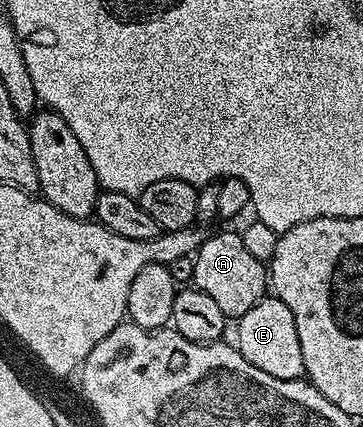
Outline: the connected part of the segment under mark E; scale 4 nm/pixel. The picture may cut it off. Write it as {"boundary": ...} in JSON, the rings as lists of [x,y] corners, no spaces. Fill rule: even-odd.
{"boundary":[[[267,295],[248,314],[237,317],[238,340],[236,347],[238,352],[256,370],[264,370],[264,374],[272,374],[272,378],[281,380],[303,379],[306,367],[304,366],[304,354],[300,354],[300,334],[296,334],[296,322],[292,319],[292,310],[284,306],[284,302],[277,296]]]}

